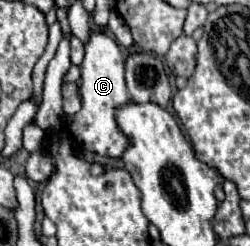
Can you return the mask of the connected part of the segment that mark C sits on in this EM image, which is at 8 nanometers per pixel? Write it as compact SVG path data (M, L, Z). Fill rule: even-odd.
M93 32L89 44L85 44L85 60L81 64L81 96L83 108L79 114L69 118L69 132L79 146L91 150L99 156L123 156L129 148L129 136L117 126L115 110L117 106L129 104L129 92L125 86L125 64L121 48L103 32Z

